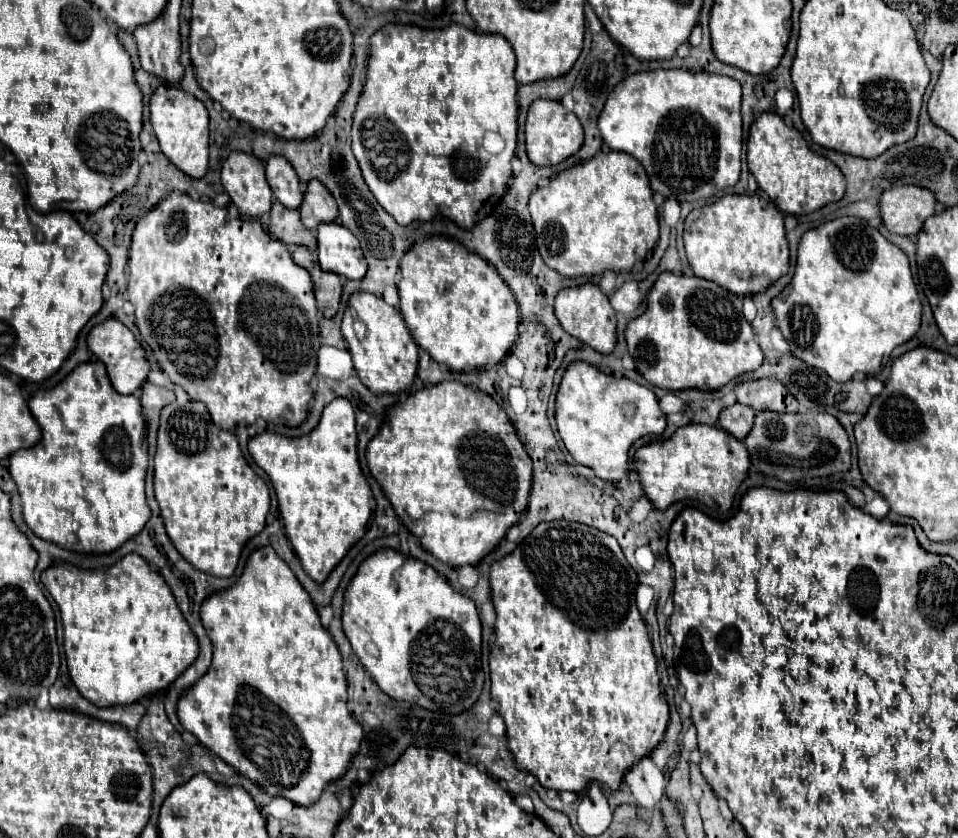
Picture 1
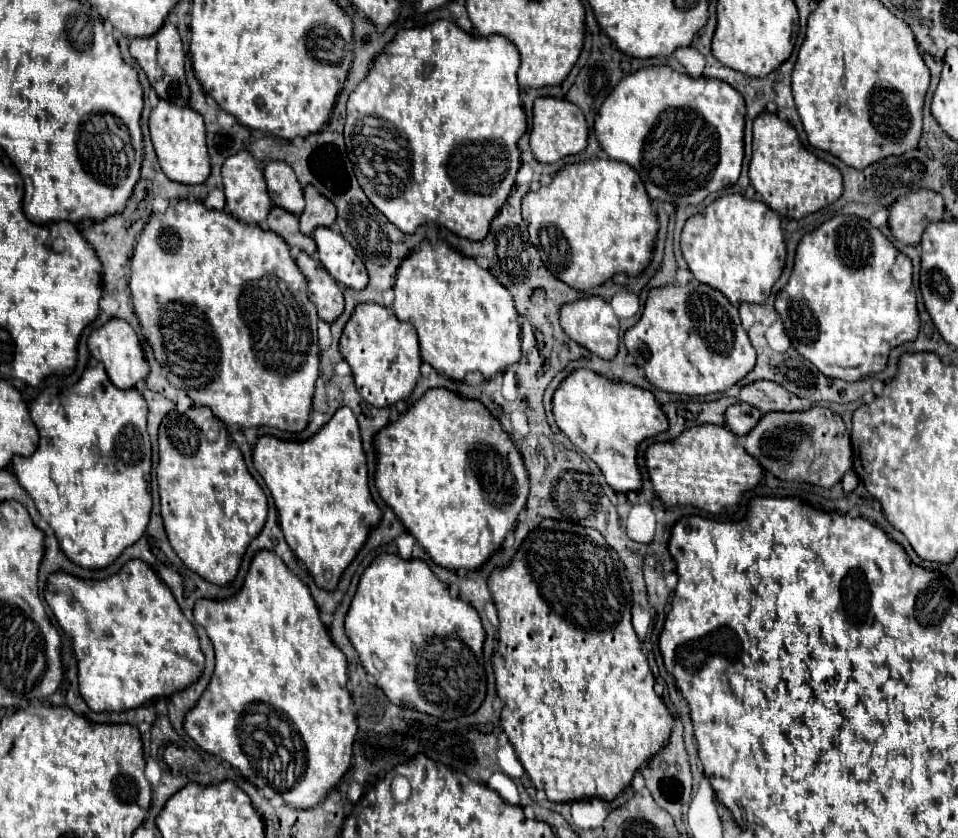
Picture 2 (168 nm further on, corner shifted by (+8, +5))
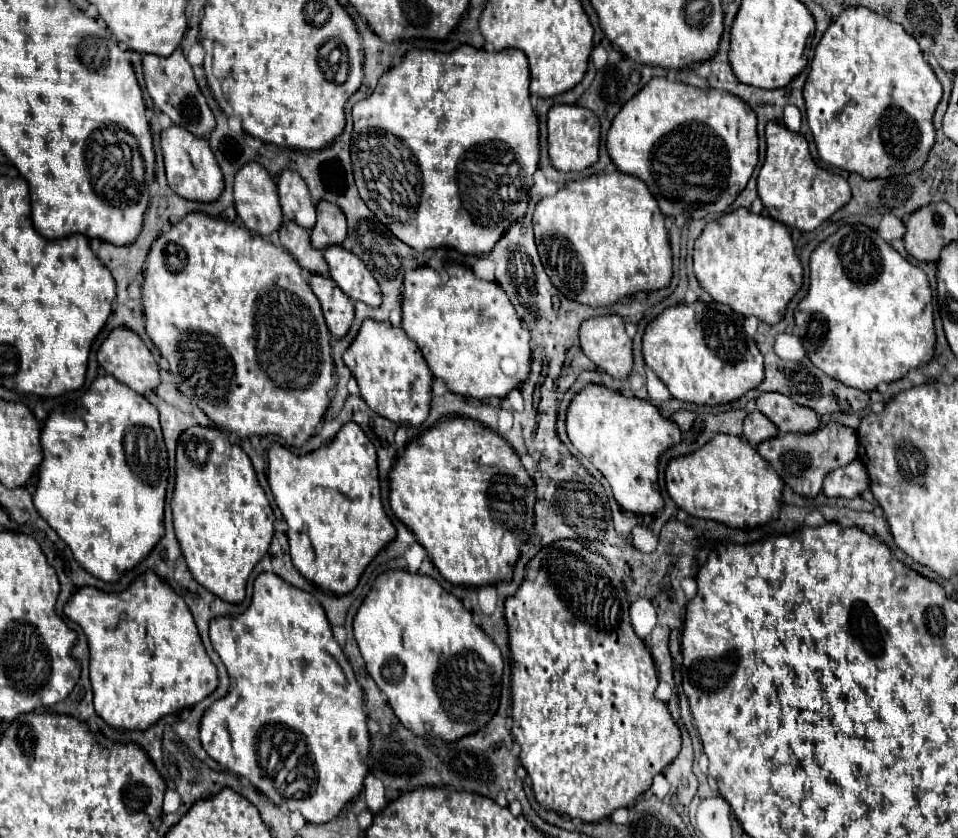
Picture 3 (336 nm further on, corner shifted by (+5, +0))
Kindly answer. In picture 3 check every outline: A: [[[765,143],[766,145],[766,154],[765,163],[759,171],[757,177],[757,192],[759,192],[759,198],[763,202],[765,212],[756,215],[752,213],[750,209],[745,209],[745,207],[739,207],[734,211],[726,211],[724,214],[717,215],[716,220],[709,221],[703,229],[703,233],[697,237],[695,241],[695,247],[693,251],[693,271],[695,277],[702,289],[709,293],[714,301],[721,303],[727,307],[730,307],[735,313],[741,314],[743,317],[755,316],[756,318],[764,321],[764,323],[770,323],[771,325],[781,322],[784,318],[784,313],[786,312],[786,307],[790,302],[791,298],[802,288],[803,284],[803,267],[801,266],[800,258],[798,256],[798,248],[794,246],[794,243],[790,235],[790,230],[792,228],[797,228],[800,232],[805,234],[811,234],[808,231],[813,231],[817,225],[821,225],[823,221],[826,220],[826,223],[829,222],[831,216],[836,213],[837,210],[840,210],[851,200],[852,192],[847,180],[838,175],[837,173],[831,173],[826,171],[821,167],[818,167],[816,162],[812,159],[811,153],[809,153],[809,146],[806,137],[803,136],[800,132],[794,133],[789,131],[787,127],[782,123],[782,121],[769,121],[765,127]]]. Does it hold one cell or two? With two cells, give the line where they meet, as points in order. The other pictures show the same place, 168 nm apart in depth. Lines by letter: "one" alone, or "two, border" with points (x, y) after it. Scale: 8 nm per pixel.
A: two, border (764, 213), (773, 216), (790, 229)

